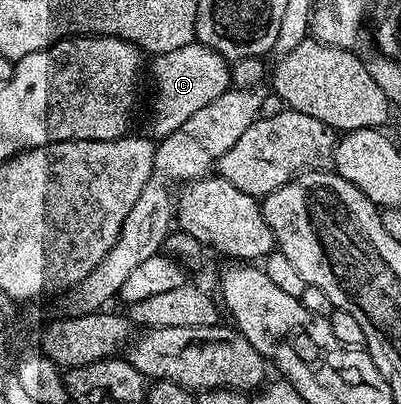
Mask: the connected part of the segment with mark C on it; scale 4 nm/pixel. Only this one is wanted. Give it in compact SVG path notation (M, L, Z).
M197 41L185 44L185 48L173 48L173 52L154 55L149 62L149 78L150 74L155 81L155 99L151 102L149 134L155 140L169 136L169 132L177 132L193 112L232 89L227 59Z

